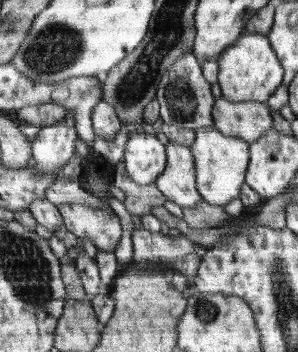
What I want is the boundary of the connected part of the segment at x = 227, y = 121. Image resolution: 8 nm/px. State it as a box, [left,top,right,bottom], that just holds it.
[213,97,272,145]

